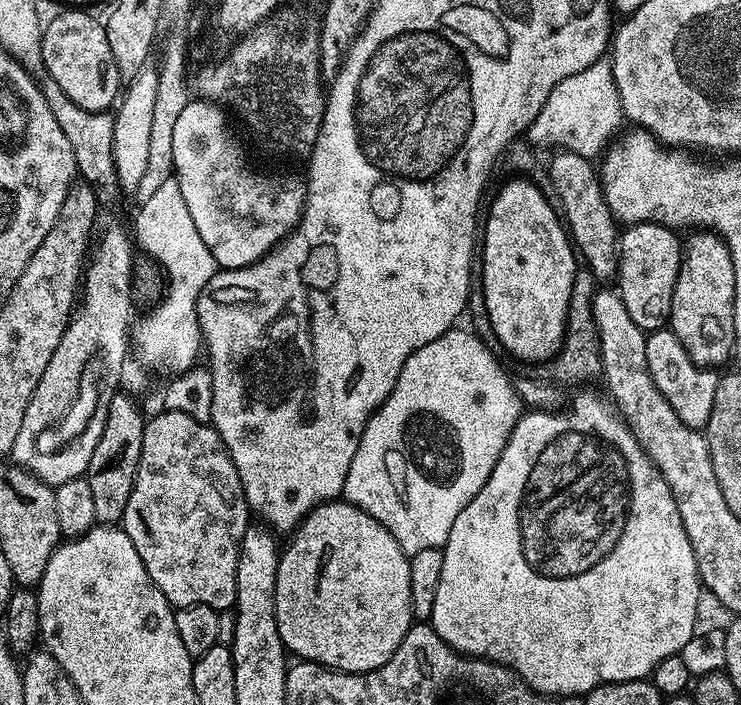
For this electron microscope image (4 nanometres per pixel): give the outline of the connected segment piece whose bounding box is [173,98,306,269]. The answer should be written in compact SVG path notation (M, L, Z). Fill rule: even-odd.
M203 98L189 99L188 104L183 107L182 114L178 114L178 122L174 125L174 179L178 182L178 186L182 186L182 198L190 210L190 218L194 218L194 227L198 229L198 234L201 236L202 242L206 242L206 250L210 250L210 254L214 254L214 262L221 269L245 268L261 260L267 252L271 252L272 249L295 228L300 220L300 216L304 213L306 184L301 177L299 180L296 176L279 176L276 172L255 172L255 170L248 165L248 160L244 157L244 152L240 149L239 142L232 137L232 132L228 129L228 120L224 117L224 112L225 109L221 107L221 105Z

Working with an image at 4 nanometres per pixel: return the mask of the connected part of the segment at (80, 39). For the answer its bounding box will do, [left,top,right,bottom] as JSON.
[40,12,122,112]

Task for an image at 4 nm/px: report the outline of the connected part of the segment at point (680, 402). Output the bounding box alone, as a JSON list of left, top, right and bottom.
[646,326,720,430]

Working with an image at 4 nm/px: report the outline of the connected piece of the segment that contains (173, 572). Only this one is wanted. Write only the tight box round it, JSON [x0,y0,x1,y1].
[122,410,250,610]

